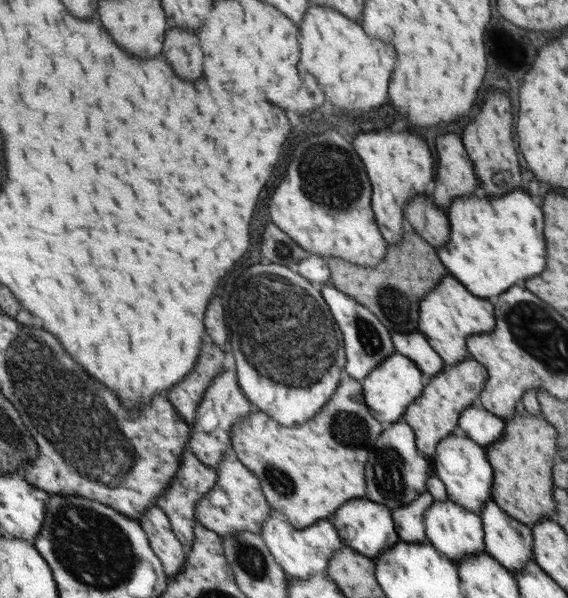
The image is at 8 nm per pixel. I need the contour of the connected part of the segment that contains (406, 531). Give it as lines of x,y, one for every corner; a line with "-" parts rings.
425,491
415,502
391,510
395,530
401,541
410,543
429,542
423,524
424,512
433,504
432,494

